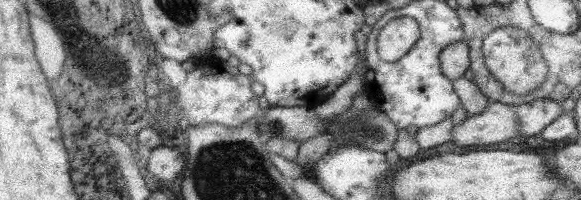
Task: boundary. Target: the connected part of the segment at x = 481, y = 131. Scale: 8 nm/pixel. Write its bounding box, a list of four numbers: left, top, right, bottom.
[452,101,519,146]

